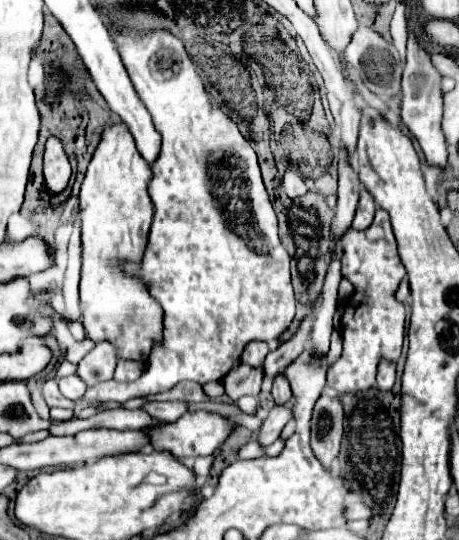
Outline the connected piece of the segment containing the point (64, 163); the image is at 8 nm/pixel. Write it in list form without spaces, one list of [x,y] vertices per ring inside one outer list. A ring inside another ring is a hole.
[[[48,137],[44,149],[44,187],[50,195],[58,195],[68,189],[72,177],[72,165],[58,137]]]

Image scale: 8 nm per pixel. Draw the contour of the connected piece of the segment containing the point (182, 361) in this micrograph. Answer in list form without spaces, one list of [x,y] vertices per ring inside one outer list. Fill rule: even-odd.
[[[114,31],[114,41],[138,97],[152,115],[156,131],[162,135],[160,153],[150,165],[152,179],[148,183],[148,195],[154,203],[154,223],[150,227],[148,247],[142,265],[134,269],[128,265],[128,271],[140,273],[144,283],[148,283],[152,297],[158,299],[164,309],[164,347],[152,351],[152,359],[148,359],[146,373],[140,379],[134,383],[108,381],[94,385],[76,403],[74,413],[86,409],[92,401],[124,403],[132,397],[162,393],[180,381],[220,381],[242,361],[242,351],[248,343],[270,343],[272,339],[280,339],[292,325],[296,313],[290,283],[290,257],[280,243],[276,213],[264,189],[258,158],[250,142],[242,137],[232,117],[214,103],[180,39],[166,31],[142,37]],[[220,163],[234,169],[216,169],[216,181],[216,173],[210,171],[210,167]]]

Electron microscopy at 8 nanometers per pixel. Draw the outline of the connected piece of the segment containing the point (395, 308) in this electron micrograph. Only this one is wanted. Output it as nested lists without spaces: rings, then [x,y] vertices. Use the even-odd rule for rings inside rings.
[[[378,207],[376,217],[368,229],[348,231],[348,235],[344,235],[342,239],[342,251],[344,277],[354,283],[354,295],[342,315],[344,351],[340,359],[328,369],[328,387],[338,395],[370,389],[376,381],[376,365],[382,357],[398,361],[406,325],[406,309],[394,299],[394,293],[398,289],[398,283],[406,275],[406,269],[398,257],[388,213]]]

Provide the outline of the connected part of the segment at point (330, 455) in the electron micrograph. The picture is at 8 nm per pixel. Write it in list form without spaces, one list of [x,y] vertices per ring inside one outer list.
[[[322,395],[314,405],[314,417],[312,417],[312,435],[310,445],[314,451],[314,457],[330,469],[334,457],[340,451],[344,435],[344,409],[340,399]]]

